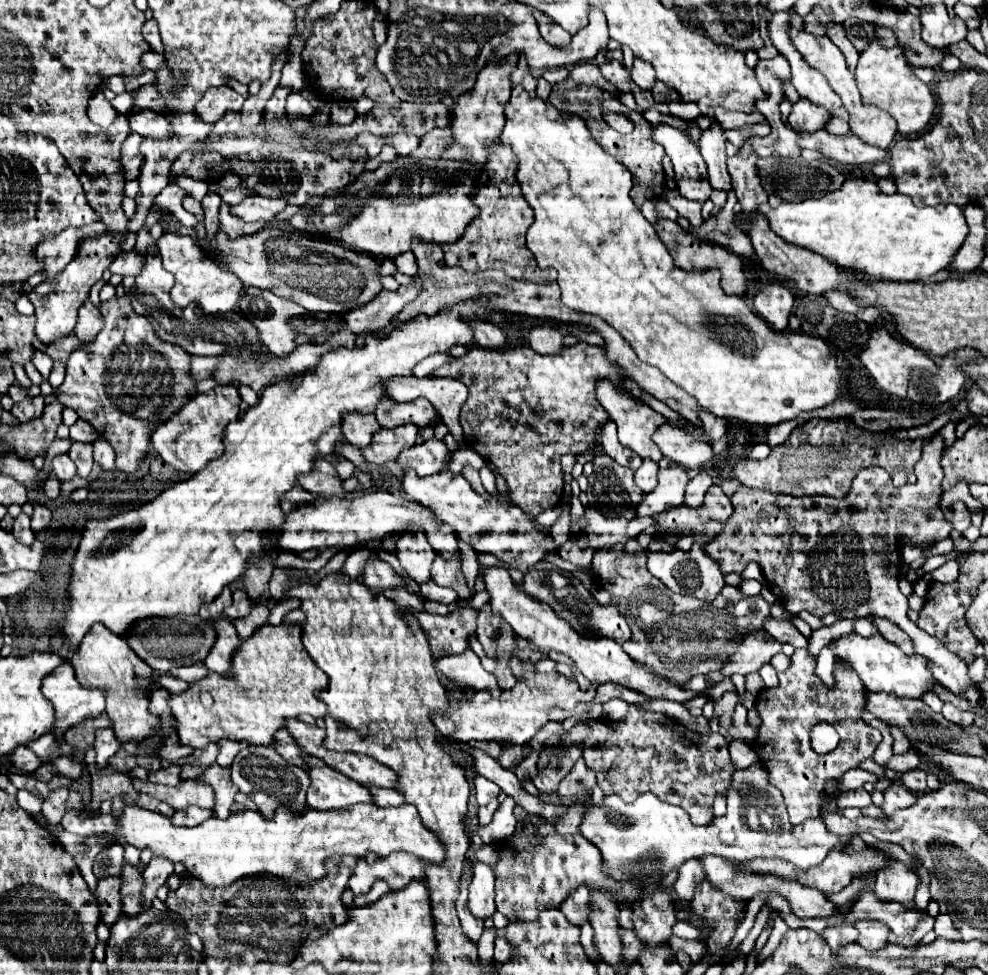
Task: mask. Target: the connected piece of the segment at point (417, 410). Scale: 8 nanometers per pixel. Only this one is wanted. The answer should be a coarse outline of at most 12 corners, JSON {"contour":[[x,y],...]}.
{"contour":[[424,398],[398,404],[380,400],[374,414],[382,428],[426,428],[436,410]]}

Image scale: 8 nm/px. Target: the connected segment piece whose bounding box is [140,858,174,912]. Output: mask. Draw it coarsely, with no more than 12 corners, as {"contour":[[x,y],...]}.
{"contour":[[152,860],[142,876],[142,912],[174,872],[166,860]]}

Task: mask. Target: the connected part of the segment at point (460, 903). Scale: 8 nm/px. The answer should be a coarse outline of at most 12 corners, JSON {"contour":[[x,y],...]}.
{"contour":[[460,882],[460,896],[456,900],[458,918],[466,938],[480,940],[484,922],[468,912],[468,884]]}

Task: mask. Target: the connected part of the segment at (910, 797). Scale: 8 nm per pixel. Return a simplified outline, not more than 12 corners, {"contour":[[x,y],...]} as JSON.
{"contour":[[902,782],[884,790],[884,814],[908,808],[916,796]]}

